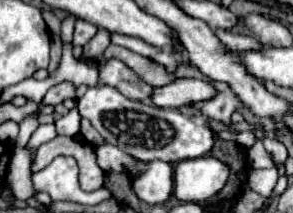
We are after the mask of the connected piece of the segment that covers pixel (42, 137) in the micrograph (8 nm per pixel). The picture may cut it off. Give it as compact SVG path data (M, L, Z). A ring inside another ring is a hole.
M49 123L49 125L39 125L39 129L33 133L31 141L29 141L29 147L39 147L43 143L47 143L49 139L53 139L57 135L55 131L55 123Z

